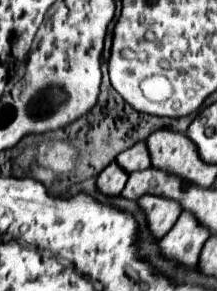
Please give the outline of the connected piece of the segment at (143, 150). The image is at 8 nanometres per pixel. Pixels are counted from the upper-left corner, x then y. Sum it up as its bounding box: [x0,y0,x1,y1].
[116,141,150,173]

